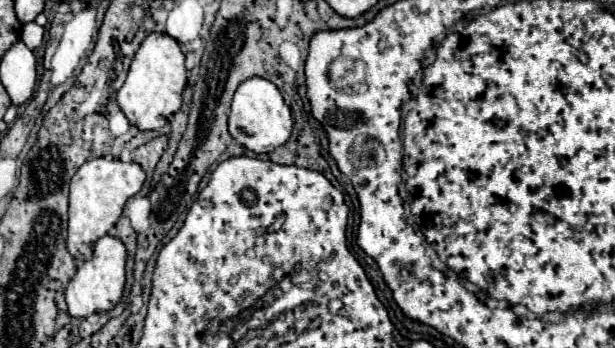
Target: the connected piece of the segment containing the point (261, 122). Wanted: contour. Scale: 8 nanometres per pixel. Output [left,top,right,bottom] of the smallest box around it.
[228,77,292,153]

